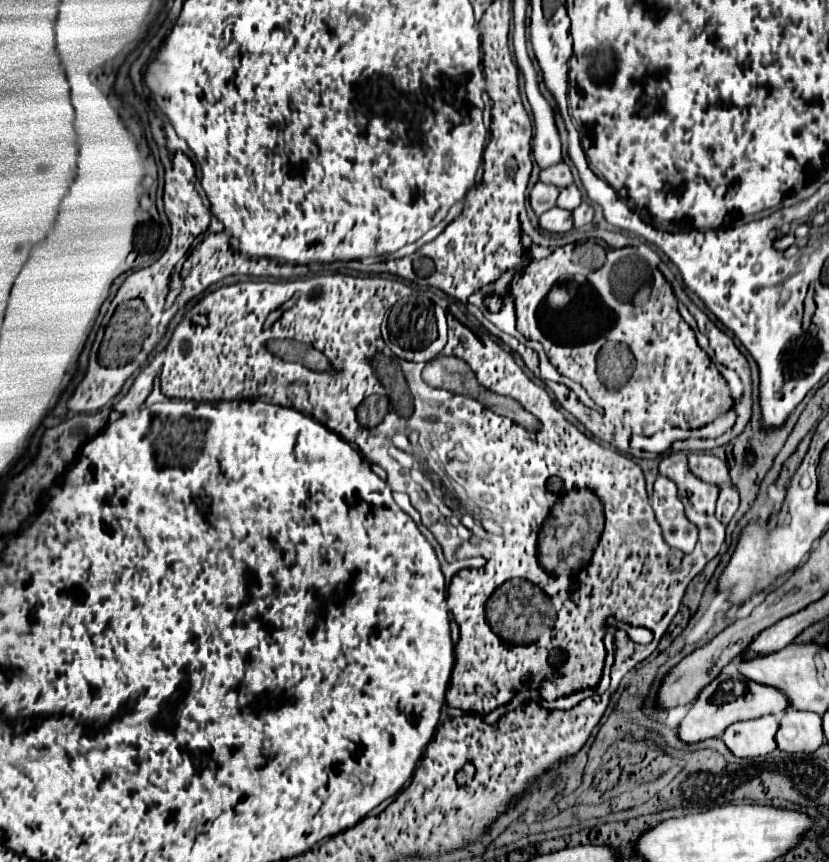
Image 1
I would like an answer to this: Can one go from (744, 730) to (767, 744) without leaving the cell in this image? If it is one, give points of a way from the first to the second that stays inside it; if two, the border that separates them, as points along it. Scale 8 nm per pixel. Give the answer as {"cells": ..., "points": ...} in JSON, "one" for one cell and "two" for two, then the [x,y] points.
{"cells":"one","points":[[756,737]]}

